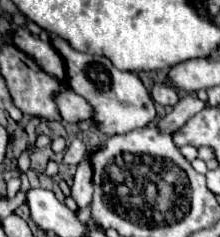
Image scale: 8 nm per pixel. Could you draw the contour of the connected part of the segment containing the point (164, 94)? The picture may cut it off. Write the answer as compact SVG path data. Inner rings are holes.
M155 84L151 90L151 98L161 106L175 106L179 100L179 94L175 92L175 88L167 84Z

